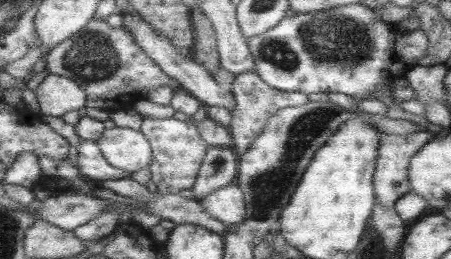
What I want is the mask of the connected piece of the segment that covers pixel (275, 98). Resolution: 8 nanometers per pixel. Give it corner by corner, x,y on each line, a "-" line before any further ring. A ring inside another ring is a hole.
255,70
236,75
234,82
227,89
234,96
235,105
231,112
231,123
228,129
231,132
232,149
238,156
248,150
249,144
260,134
261,128
266,124
265,120
268,120
270,115
273,115
278,109
310,102
306,94
282,92
271,88
261,80

